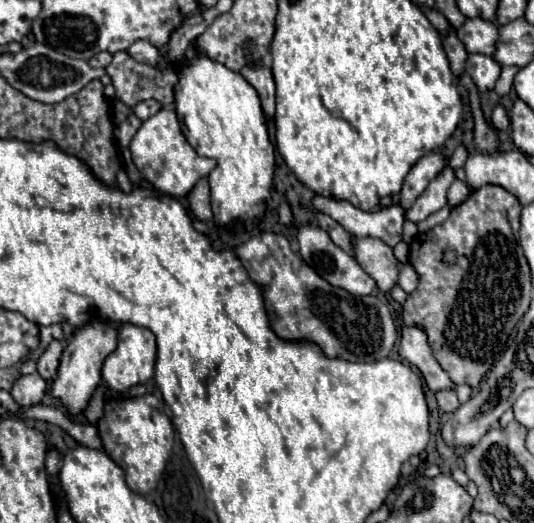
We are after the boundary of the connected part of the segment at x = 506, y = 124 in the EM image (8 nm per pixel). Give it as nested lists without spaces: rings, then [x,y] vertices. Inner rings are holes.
[[[496,106],[494,110],[492,110],[492,126],[496,128],[496,130],[508,130],[510,128],[510,118],[508,118],[508,112],[502,108],[502,106]]]

